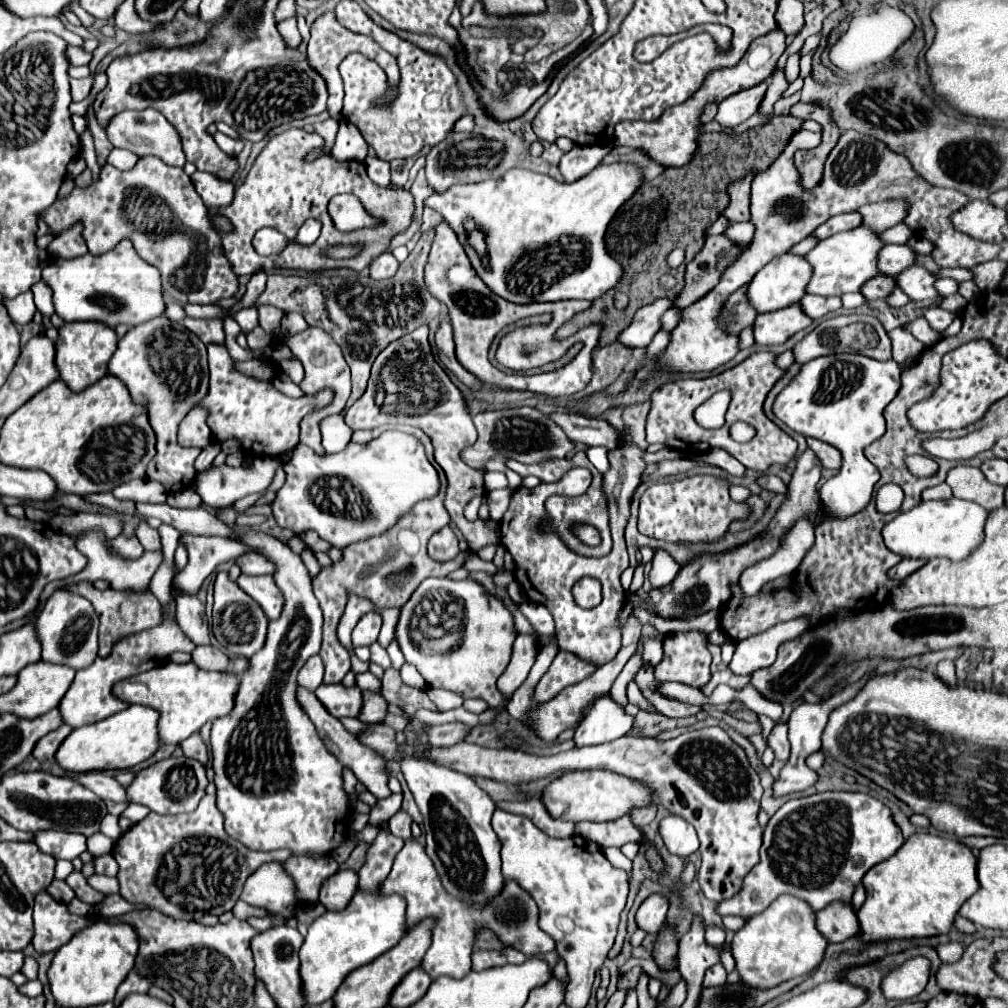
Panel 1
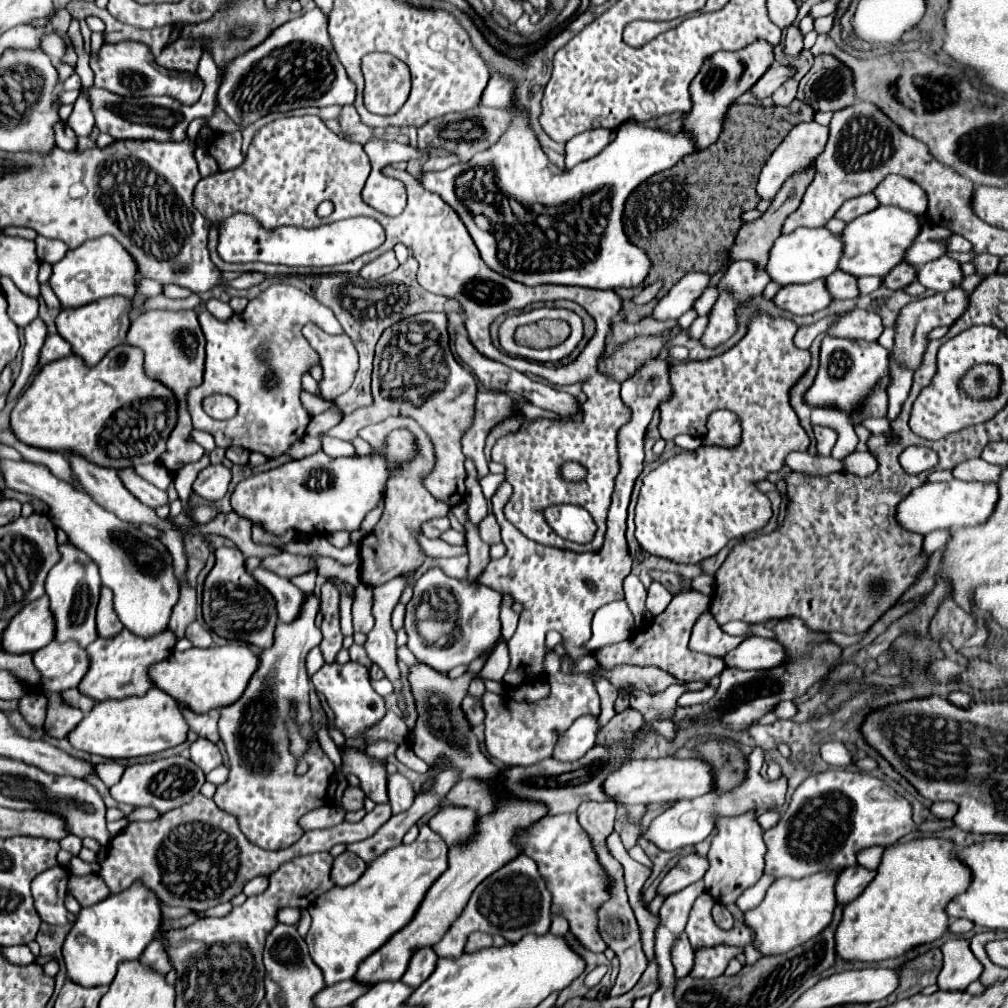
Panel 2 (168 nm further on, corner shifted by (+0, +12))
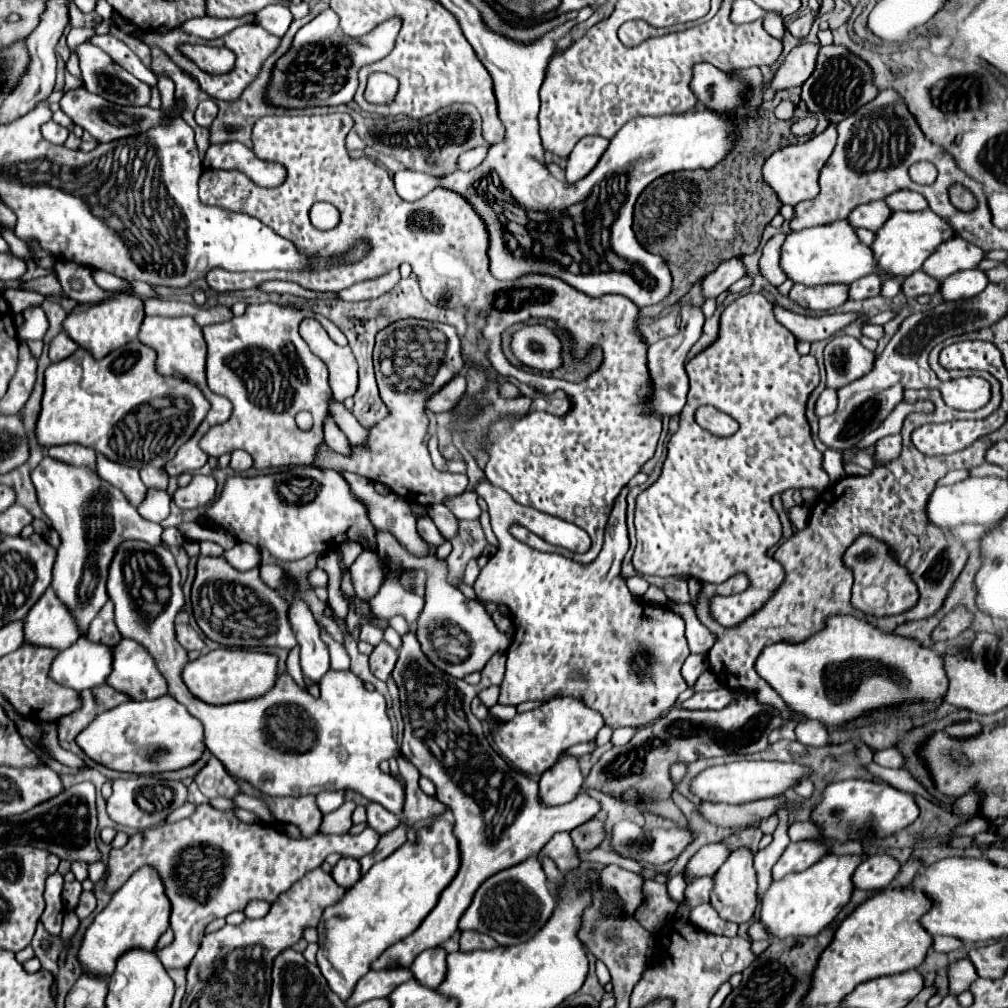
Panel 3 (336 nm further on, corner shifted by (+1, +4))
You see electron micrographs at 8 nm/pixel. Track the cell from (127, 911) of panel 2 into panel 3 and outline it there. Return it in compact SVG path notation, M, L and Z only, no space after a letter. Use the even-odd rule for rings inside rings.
M144 866L134 872L118 892L114 892L110 904L94 918L90 928L84 934L78 960L82 970L88 974L104 974L110 976L114 972L118 956L130 948L154 950L158 938L170 926L170 900L164 894L162 878L156 868Z

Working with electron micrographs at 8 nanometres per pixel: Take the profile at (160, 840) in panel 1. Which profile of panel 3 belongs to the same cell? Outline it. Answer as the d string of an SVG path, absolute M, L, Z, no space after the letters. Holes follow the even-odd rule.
M202 804L192 816L174 824L142 830L134 834L124 848L112 850L106 886L116 892L138 868L146 864L158 868L166 886L166 896L172 902L170 926L176 932L174 942L158 950L158 958L164 968L186 968L198 952L204 930L212 920L244 910L250 900L274 902L306 872L322 866L328 854L336 852L358 860L370 854L378 840L380 836L368 826L356 836L316 834L298 840L270 824L246 824L234 814L218 812L210 804Z

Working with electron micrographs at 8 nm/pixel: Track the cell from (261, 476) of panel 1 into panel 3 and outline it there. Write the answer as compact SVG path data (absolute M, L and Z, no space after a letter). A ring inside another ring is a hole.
M194 476L194 480L178 488L174 492L174 502L182 510L194 510L194 508L204 508L214 500L216 494L216 480L212 476Z

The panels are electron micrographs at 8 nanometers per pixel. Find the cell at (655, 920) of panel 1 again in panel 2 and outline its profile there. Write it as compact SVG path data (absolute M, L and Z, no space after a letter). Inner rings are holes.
M689 854L689 856L683 856L667 874L665 878L659 882L657 886L657 894L659 896L671 896L679 890L683 890L685 886L697 882L703 878L705 870L707 870L707 858L701 858L697 854Z

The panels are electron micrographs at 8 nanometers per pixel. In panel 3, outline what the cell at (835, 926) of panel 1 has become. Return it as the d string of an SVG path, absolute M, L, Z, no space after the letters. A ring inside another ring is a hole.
M888 854L866 856L854 874L854 886L860 890L882 890L900 872L900 862Z

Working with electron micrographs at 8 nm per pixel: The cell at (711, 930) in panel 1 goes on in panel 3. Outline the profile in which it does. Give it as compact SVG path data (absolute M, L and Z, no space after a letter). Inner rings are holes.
M706 902L698 904L696 908L690 910L690 922L700 926L702 930L710 934L720 934L720 936L736 936L738 924L730 924L718 916L718 912Z

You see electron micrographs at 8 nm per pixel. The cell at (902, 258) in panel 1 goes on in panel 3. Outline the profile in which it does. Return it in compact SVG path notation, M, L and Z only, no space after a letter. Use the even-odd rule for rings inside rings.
M952 238L936 248L936 252L930 254L930 258L924 262L922 270L930 274L932 278L944 280L946 276L960 272L960 270L972 270L978 268L978 264L984 260L986 252L962 238Z

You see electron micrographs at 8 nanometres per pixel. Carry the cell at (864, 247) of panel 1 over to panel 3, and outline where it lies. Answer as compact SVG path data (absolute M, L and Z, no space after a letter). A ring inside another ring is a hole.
M930 208L922 212L894 212L890 220L876 232L876 242L870 246L878 266L898 278L906 278L916 270L922 270L926 258L936 250L938 244L952 240L956 236L952 224L932 212Z

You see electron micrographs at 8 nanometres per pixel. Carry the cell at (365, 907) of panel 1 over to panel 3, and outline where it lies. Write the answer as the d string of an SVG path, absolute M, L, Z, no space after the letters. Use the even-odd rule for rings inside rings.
M442 816L430 818L416 832L416 842L406 842L394 854L374 864L344 898L326 908L318 934L326 934L318 950L318 968L328 986L348 1000L358 980L370 970L370 964L394 942L412 934L426 914L436 906L442 890L454 880L460 868L460 848L454 836L454 824Z

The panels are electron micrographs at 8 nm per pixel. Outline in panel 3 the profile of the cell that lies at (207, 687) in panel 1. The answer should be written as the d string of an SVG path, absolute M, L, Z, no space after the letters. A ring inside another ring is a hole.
M216 648L188 662L182 672L190 692L204 700L206 704L230 704L238 700L248 700L252 696L266 694L278 678L278 656L268 652L250 652L238 648Z

